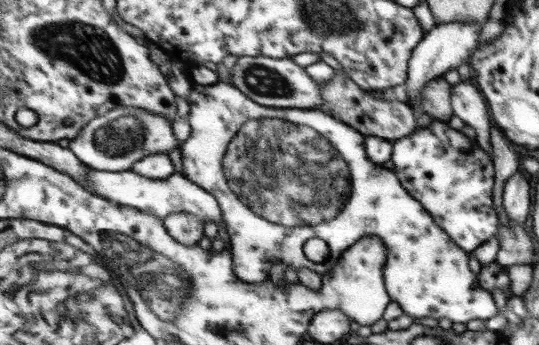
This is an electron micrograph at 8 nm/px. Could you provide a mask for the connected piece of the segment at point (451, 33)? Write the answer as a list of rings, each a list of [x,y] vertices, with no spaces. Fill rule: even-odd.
[[[476,21],[471,23],[451,22],[435,24],[424,33],[424,38],[409,58],[409,75],[406,77],[406,92],[411,98],[418,98],[419,88],[429,80],[442,76],[449,70],[456,70],[460,64],[468,64],[469,56],[479,46],[479,34],[482,25]]]

